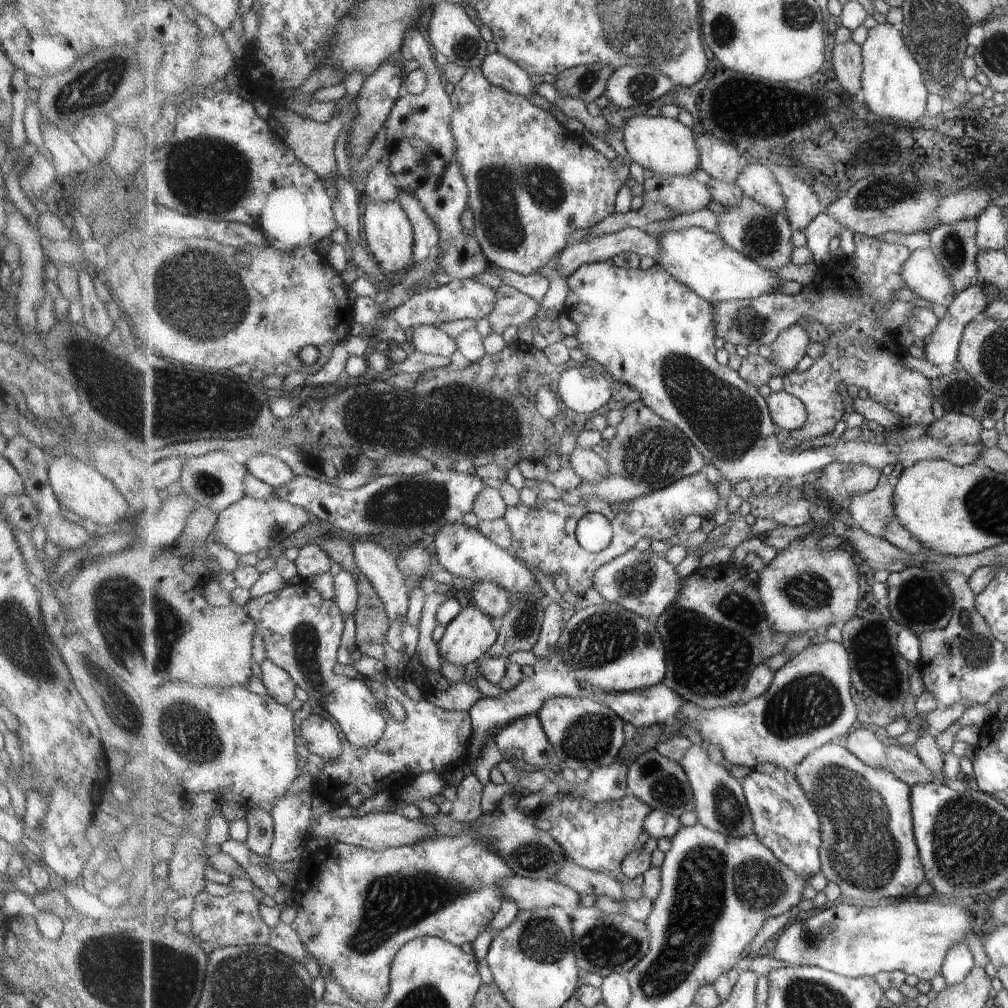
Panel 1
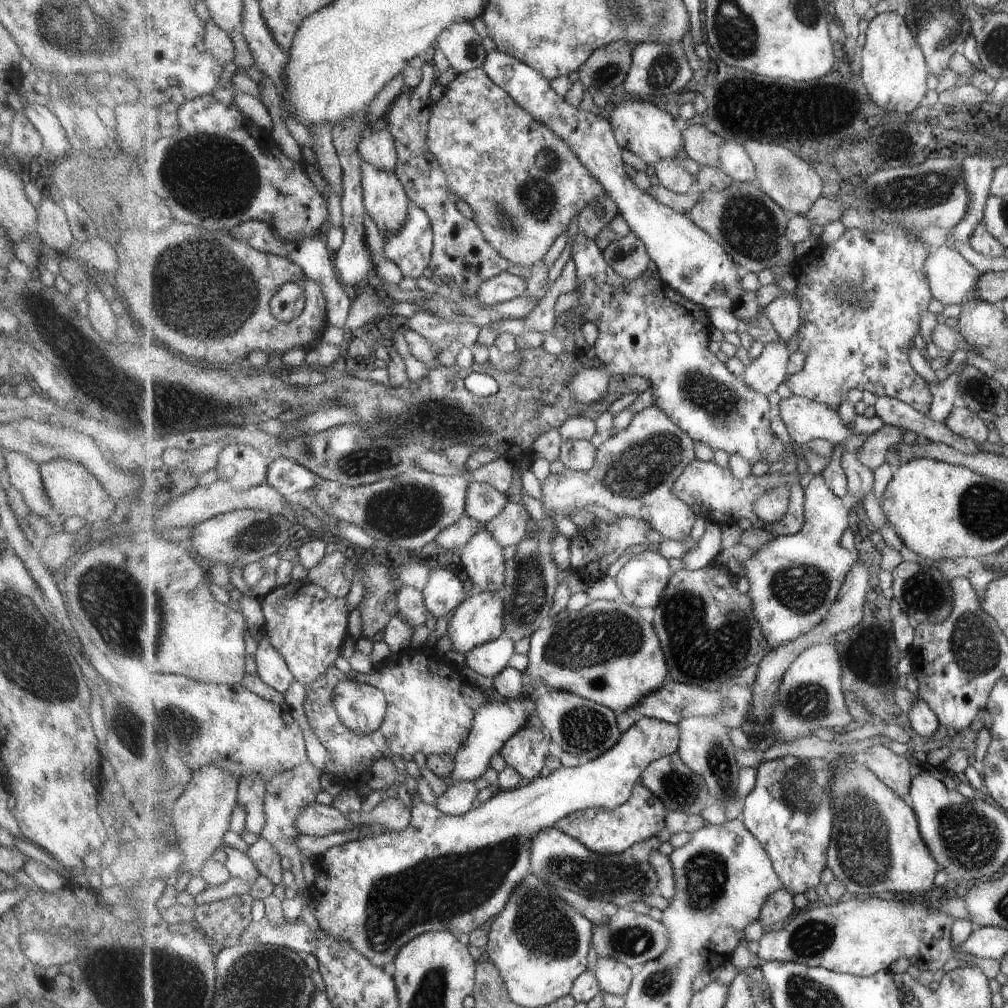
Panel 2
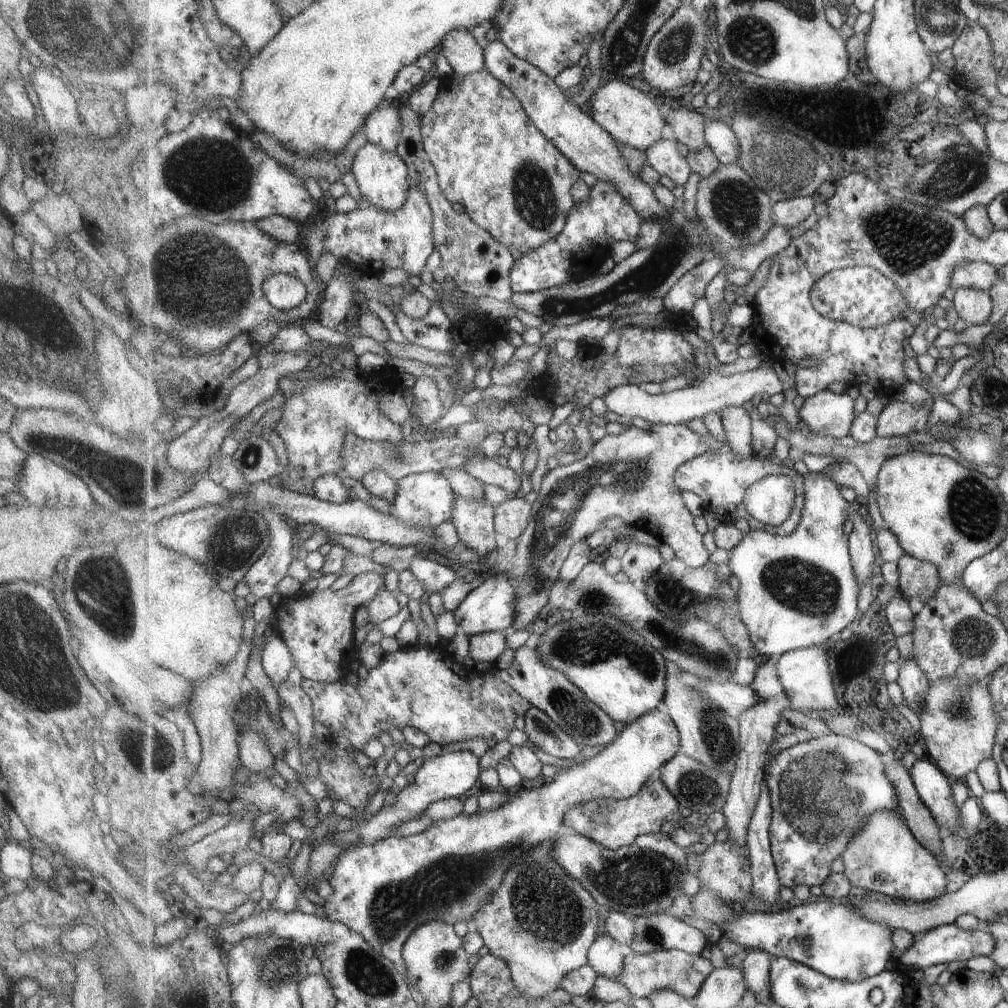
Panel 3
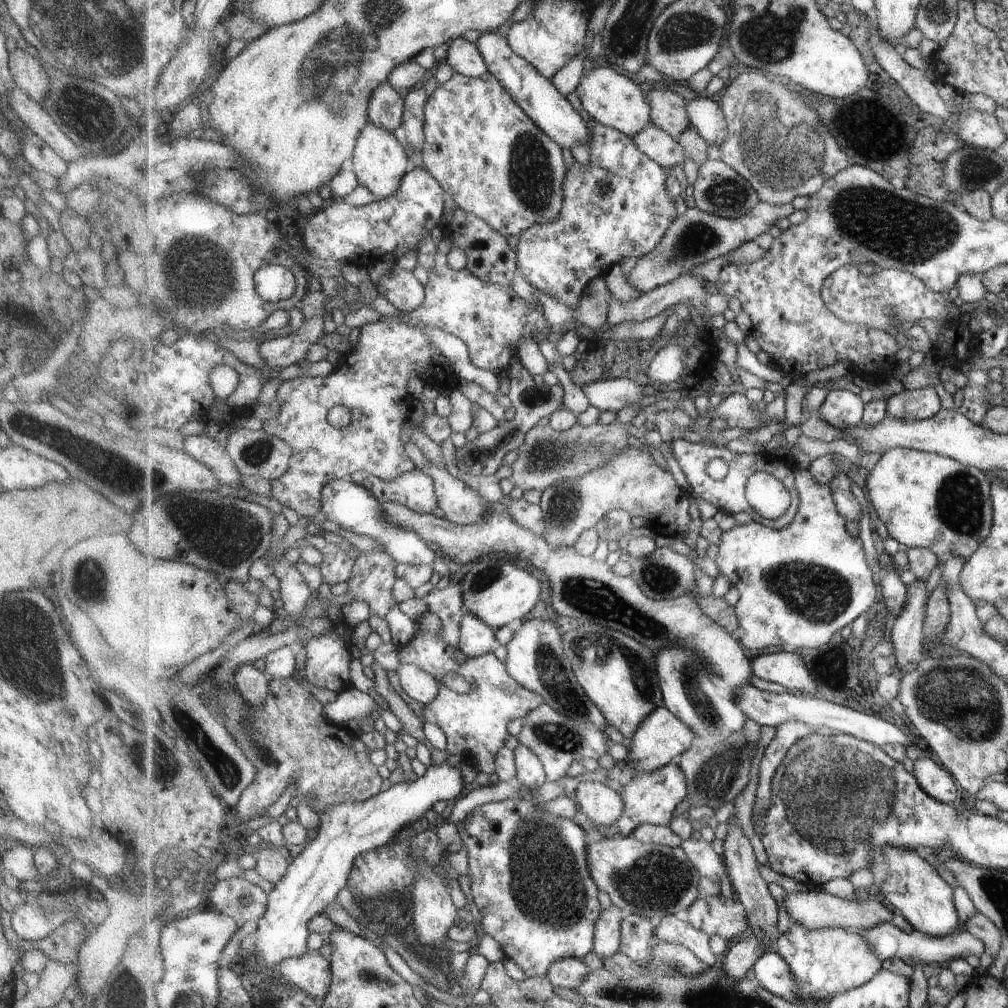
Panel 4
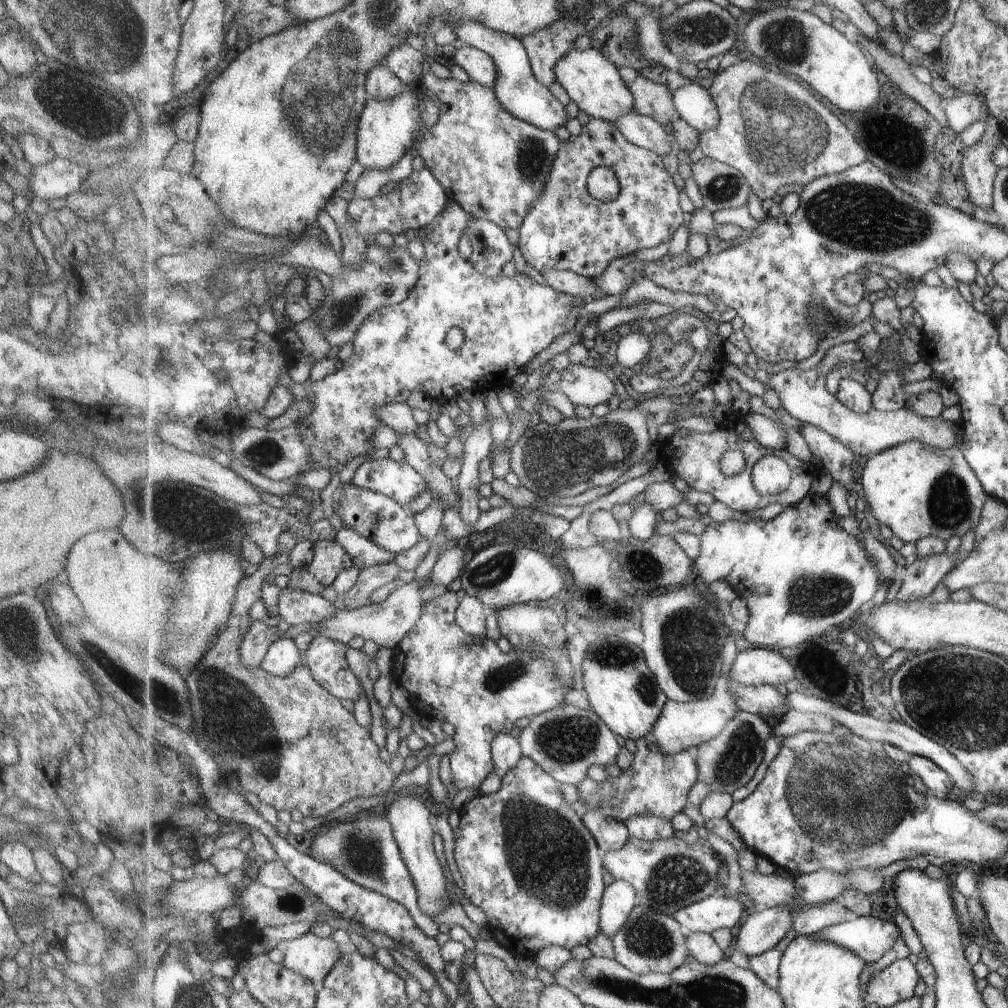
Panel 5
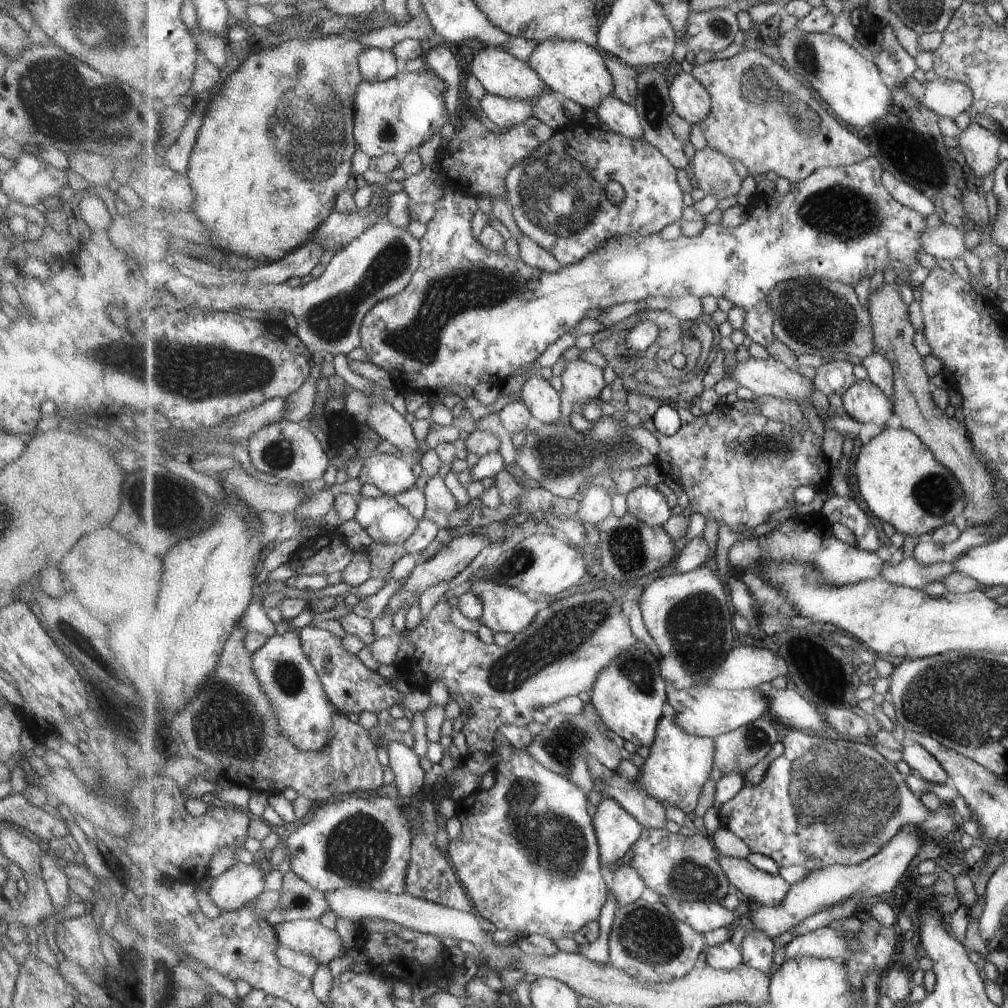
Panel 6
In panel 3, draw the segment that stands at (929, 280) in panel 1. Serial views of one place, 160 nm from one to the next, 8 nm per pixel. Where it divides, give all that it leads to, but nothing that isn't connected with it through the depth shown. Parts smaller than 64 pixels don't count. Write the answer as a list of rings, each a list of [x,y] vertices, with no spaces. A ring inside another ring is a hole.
[[[963,261],[954,268],[953,283],[950,288],[956,292],[960,288],[988,291],[997,281],[998,269],[985,261]]]

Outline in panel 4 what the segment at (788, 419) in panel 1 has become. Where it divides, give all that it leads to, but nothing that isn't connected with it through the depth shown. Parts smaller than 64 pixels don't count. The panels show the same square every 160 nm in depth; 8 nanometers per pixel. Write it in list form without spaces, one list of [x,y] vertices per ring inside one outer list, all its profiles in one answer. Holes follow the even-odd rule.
[[[834,389],[824,398],[818,416],[834,428],[851,429],[862,423],[866,403],[846,389]]]

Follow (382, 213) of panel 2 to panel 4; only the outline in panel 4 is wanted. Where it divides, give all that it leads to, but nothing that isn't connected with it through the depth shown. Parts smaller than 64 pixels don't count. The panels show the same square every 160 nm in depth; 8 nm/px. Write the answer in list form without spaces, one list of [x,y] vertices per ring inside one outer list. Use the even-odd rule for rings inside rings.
[[[370,121],[357,139],[354,158],[349,166],[355,171],[360,184],[374,192],[380,201],[397,194],[401,181],[410,169],[409,162],[401,135],[390,133]]]

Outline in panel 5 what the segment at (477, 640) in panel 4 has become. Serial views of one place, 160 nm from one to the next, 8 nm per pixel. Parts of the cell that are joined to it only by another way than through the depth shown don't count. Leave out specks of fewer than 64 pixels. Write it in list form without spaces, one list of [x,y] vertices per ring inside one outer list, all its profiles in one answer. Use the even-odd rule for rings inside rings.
[[[464,595],[456,612],[456,622],[466,630],[467,634],[476,639],[483,639],[487,630],[485,622],[489,612],[486,604],[483,604],[481,600]]]

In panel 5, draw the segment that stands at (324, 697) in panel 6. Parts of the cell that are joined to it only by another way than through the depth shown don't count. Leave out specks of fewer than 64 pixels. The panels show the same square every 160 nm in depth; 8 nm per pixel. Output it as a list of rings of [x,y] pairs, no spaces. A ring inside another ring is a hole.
[[[282,634],[264,656],[261,668],[272,675],[285,676],[302,663],[301,646],[292,639],[286,639]]]

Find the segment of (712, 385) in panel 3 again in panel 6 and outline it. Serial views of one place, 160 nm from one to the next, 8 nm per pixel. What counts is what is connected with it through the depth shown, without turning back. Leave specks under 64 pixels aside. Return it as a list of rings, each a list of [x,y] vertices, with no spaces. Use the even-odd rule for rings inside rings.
[[[580,358],[565,366],[561,380],[562,410],[572,413],[575,404],[580,404],[583,408],[589,402],[598,402],[601,390],[607,386],[603,369]]]

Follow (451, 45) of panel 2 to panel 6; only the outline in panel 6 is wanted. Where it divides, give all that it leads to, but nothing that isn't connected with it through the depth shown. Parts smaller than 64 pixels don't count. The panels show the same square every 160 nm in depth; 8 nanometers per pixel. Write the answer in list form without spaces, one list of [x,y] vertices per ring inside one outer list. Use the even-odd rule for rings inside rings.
[[[486,46],[473,56],[470,62],[471,72],[482,84],[486,93],[501,95],[502,97],[519,97],[520,99],[533,99],[535,102],[541,98],[541,93],[547,88],[546,82],[538,75],[535,69],[527,62],[518,60],[509,51],[501,48]]]

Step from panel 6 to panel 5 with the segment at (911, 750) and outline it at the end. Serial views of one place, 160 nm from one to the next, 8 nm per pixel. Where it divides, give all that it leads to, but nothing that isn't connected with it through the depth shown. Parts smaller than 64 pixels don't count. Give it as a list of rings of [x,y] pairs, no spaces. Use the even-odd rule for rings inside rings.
[[[912,755],[908,761],[908,766],[917,774],[929,793],[941,798],[947,798],[947,794],[953,790],[954,780],[952,776],[935,762],[928,758]]]

